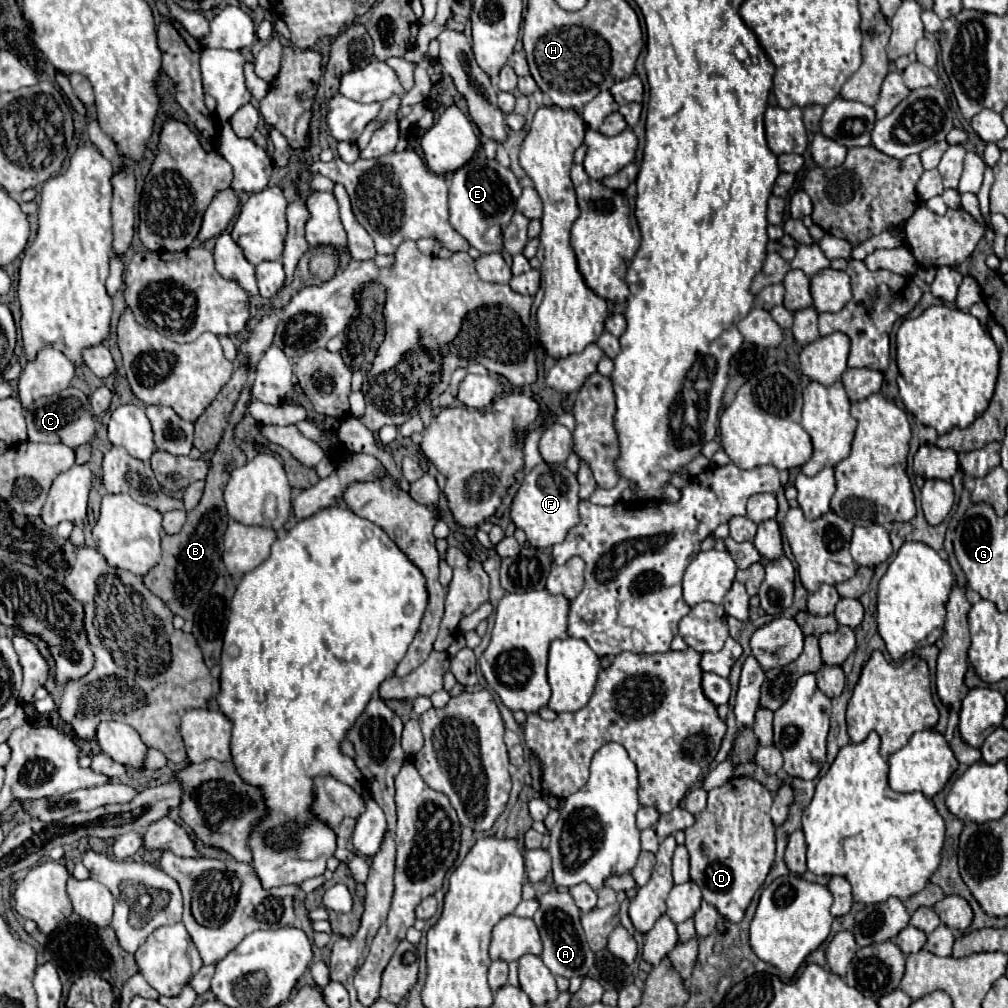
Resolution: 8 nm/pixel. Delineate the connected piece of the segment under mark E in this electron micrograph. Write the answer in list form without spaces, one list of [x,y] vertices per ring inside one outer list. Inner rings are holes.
[[[475,154],[463,168],[453,172],[449,188],[449,222],[469,246],[477,248],[481,254],[501,252],[503,230],[515,212],[519,196],[521,186],[509,168],[503,168],[497,160],[487,160],[483,154]]]

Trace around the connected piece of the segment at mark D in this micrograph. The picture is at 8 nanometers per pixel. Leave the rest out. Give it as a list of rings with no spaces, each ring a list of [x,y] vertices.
[[[733,778],[709,792],[705,810],[699,812],[699,816],[695,816],[695,824],[685,830],[685,846],[691,858],[691,880],[701,888],[703,900],[715,906],[717,912],[733,924],[743,920],[747,906],[765,882],[775,858],[775,826],[771,824],[769,816],[771,802],[771,792],[757,780]]]

